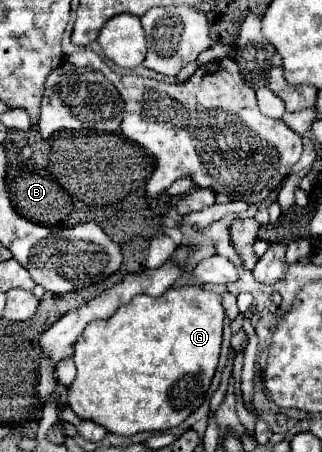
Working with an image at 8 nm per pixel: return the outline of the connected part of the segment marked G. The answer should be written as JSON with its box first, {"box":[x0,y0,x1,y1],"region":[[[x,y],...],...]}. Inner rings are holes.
{"box":[69,285,223,435],"region":[[[199,285],[169,287],[161,297],[137,295],[121,305],[109,319],[89,323],[75,343],[77,377],[69,387],[69,407],[87,421],[115,435],[165,431],[183,423],[205,399],[221,351],[223,335],[221,295]]]}

